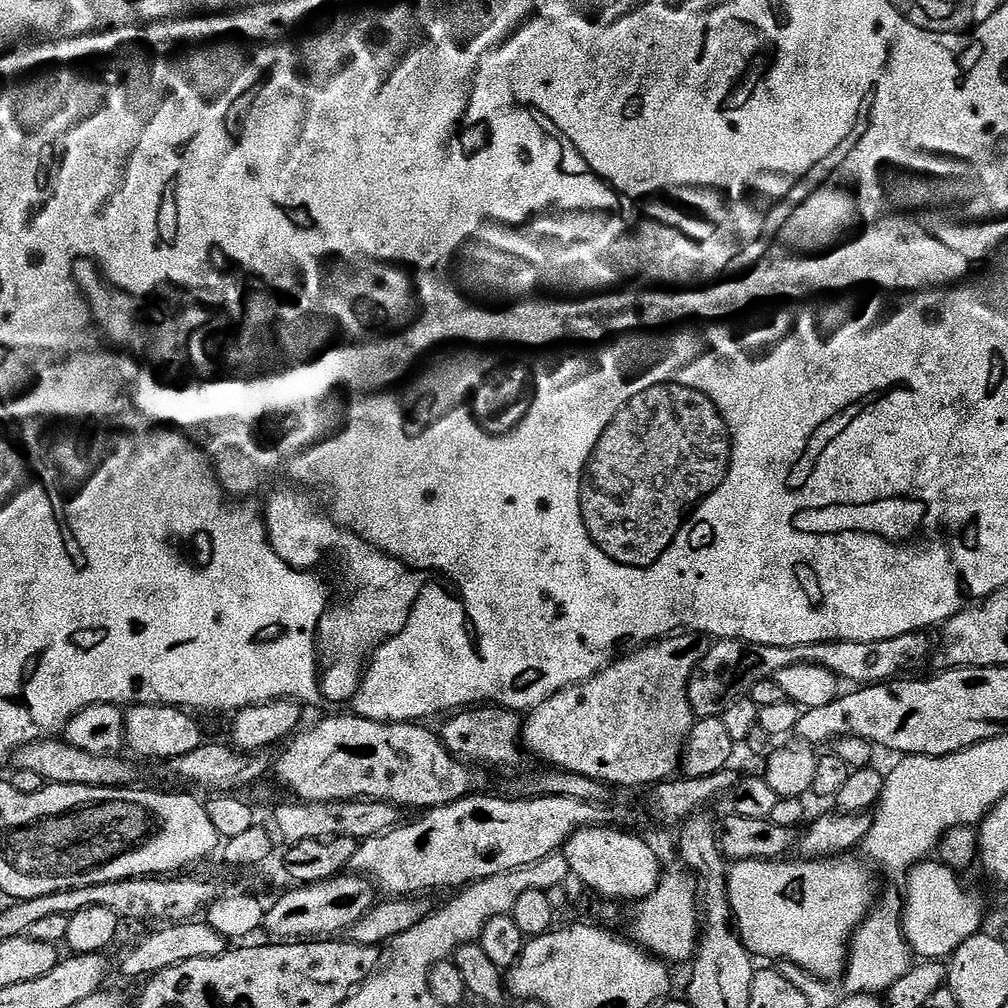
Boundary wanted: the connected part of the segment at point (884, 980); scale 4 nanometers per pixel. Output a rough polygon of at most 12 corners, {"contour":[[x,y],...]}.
{"contour":[[883,893],[852,937],[848,994],[883,994],[914,953],[901,893]]}

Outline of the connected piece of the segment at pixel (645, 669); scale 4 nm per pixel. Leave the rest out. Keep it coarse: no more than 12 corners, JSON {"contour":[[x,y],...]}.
{"contour":[[687,630],[612,661],[522,720],[545,765],[601,786],[673,779]]}

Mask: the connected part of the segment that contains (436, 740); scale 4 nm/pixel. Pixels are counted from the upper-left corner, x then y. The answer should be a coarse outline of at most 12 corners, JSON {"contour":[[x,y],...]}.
{"contour":[[325,716],[274,776],[305,804],[431,810],[473,769],[428,726]]}

